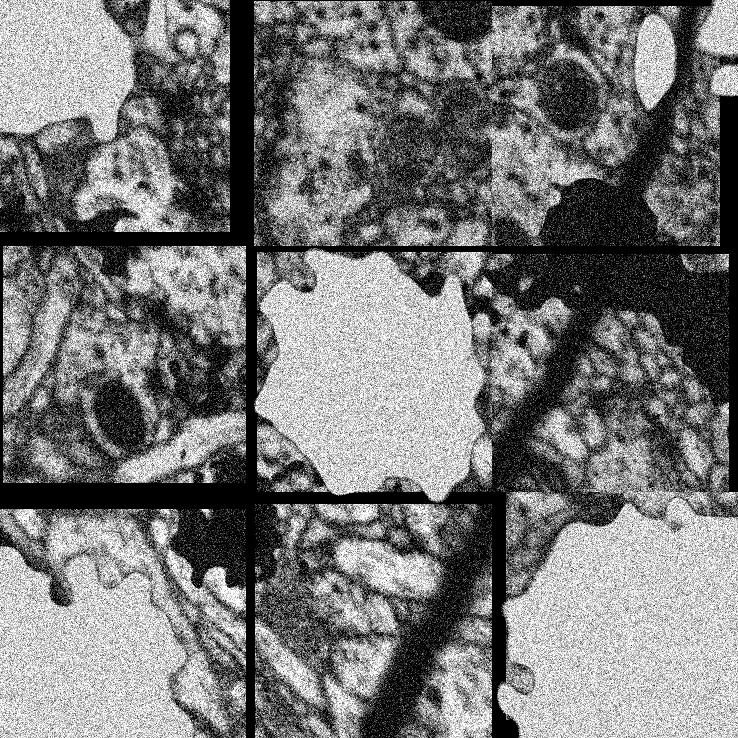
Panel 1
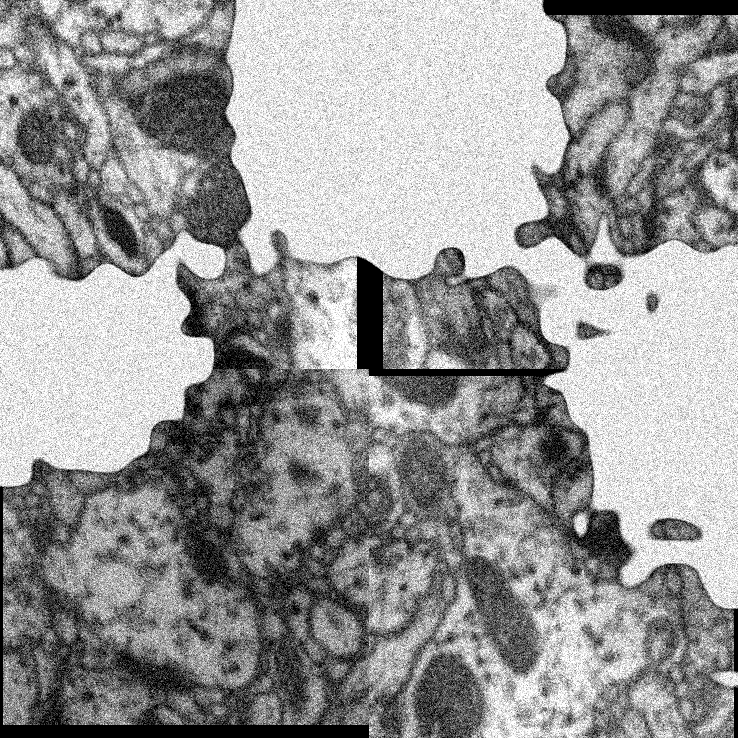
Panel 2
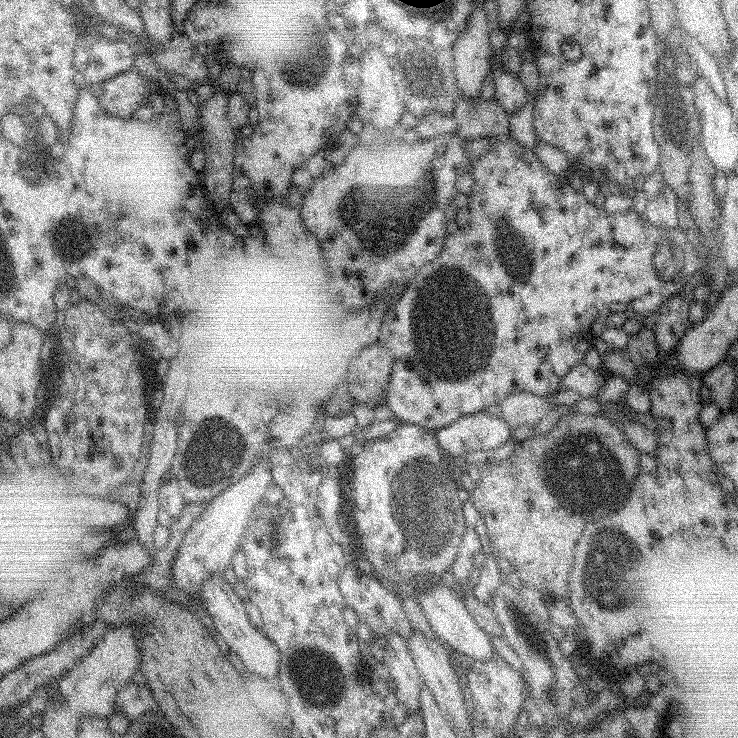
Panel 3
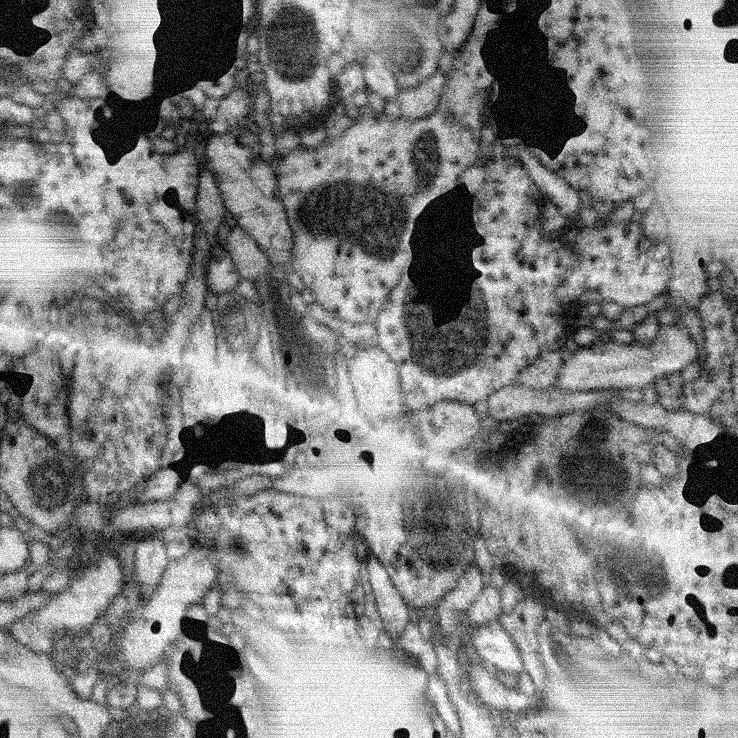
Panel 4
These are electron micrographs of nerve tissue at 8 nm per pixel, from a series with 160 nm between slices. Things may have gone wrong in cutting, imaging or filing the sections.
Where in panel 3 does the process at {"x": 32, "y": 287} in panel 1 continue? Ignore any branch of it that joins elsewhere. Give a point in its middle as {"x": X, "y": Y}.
{"x": 14, "y": 375}

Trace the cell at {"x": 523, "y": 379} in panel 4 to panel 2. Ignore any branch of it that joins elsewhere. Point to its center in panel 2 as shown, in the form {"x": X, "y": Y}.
{"x": 220, "y": 35}

